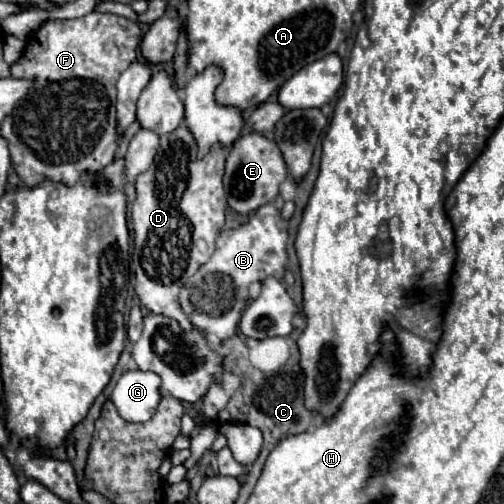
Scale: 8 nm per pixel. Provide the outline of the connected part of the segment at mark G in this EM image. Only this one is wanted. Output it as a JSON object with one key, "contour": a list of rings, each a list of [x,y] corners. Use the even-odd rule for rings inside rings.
{"contour":[[[126,372],[112,390],[112,402],[128,422],[146,422],[162,400],[160,376],[154,372]]]}

